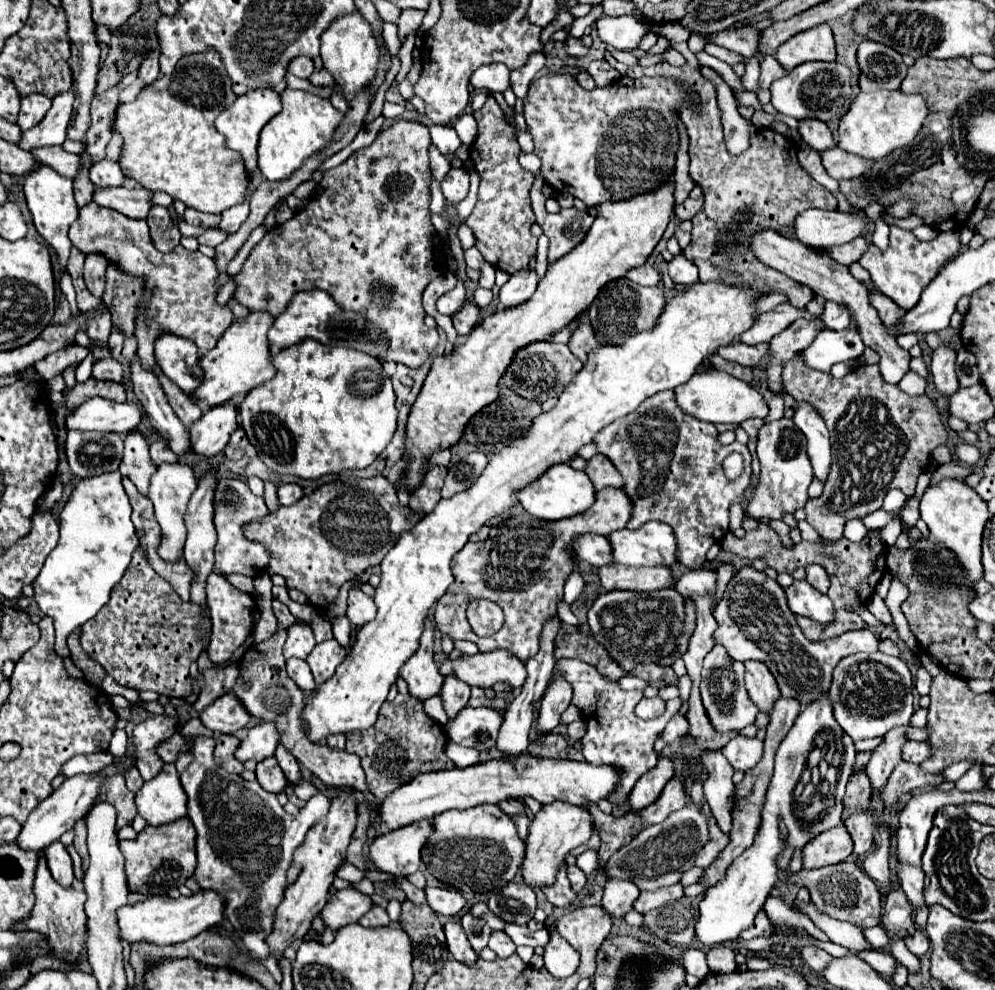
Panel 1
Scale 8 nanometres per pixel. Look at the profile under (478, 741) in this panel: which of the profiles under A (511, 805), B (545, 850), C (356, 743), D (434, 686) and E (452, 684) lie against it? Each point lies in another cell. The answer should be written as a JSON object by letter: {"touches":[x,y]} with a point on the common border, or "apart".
{"A":"apart","B":"apart","C":{"touches":[445,733]},"D":"apart","E":{"touches":[458,712]}}

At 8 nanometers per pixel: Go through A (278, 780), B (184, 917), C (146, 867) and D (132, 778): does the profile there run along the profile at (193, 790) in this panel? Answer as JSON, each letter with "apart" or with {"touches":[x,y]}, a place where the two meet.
{"A":{"touches":[265,789]},"B":{"touches":[219,896]},"C":{"touches":[195,844]},"D":"apart"}

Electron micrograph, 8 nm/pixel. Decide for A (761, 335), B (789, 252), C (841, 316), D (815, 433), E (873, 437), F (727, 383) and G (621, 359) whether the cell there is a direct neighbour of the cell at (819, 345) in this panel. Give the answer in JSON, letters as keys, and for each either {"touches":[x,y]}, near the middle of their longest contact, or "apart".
{"A":"apart","B":{"touches":[860,336]},"C":{"touches":[839,329]},"D":"apart","E":{"touches":[809,366]},"F":"apart","G":"apart"}

